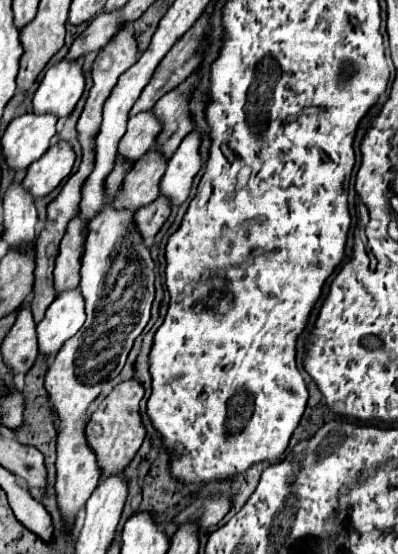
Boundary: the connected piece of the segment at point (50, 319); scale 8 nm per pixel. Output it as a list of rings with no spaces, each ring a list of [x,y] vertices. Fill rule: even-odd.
[[[79,289],[59,293],[49,305],[41,323],[37,323],[37,339],[41,355],[55,355],[67,339],[71,339],[85,321],[83,295]]]

